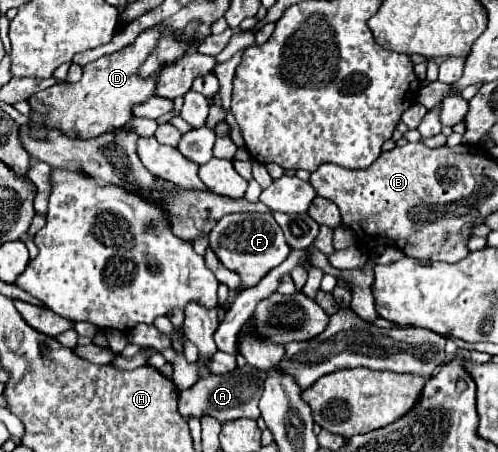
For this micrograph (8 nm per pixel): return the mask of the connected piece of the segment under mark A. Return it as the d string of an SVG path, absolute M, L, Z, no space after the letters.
M251 365L239 367L227 375L209 375L207 379L197 381L191 389L179 393L179 413L187 419L191 415L201 417L201 415L211 415L217 421L225 423L229 419L257 419L261 413L257 409L257 403L261 399L261 389L263 389L263 373L253 369Z

